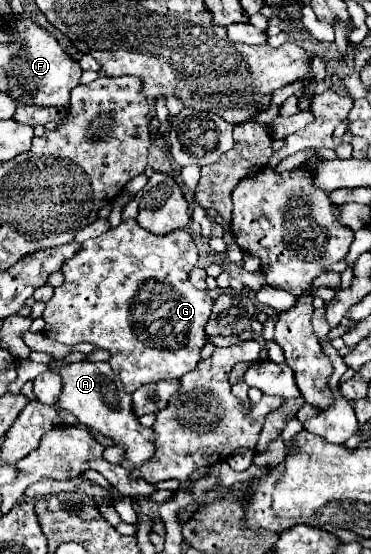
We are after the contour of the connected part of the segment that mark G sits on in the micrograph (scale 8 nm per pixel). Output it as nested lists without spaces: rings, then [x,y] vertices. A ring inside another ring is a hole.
[[[130,218],[130,220],[122,220],[118,226],[110,228],[108,232],[100,234],[98,238],[86,240],[86,242],[82,244],[80,252],[78,252],[72,260],[64,262],[62,274],[64,274],[66,280],[64,280],[64,284],[62,284],[60,288],[54,288],[52,300],[46,302],[46,310],[44,310],[44,316],[42,316],[44,322],[46,322],[44,334],[46,334],[48,338],[52,338],[52,340],[58,340],[58,342],[66,344],[66,346],[76,346],[76,344],[80,344],[80,342],[90,342],[90,344],[94,344],[96,348],[108,350],[108,352],[112,354],[112,360],[110,360],[110,362],[112,362],[112,370],[120,376],[124,390],[130,392],[130,394],[132,394],[134,390],[138,390],[140,386],[144,386],[144,384],[154,384],[154,382],[160,382],[160,380],[178,380],[178,378],[182,378],[186,372],[194,370],[194,368],[198,366],[198,362],[200,362],[200,350],[202,350],[202,346],[206,344],[204,324],[208,322],[208,316],[210,316],[212,304],[214,304],[208,292],[196,290],[196,288],[190,284],[190,280],[188,280],[188,274],[190,274],[190,270],[196,266],[196,260],[198,260],[198,250],[196,250],[194,236],[188,234],[184,228],[176,228],[176,230],[170,230],[168,234],[158,236],[158,234],[152,234],[152,232],[144,230],[142,226],[138,226],[138,222],[132,220],[132,218]],[[54,312],[58,312],[60,318],[56,318]]]

